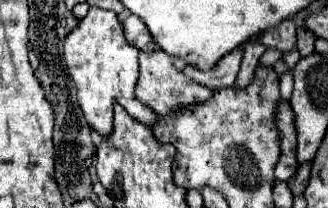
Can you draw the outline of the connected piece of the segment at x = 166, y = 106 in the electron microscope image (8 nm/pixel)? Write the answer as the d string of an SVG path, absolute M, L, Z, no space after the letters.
M161 48L153 50L153 52L139 52L139 80L137 80L137 100L145 106L149 106L155 114L169 114L175 108L179 108L181 104L199 104L205 102L213 90L197 84L195 80L187 78L183 72L179 72L171 60L171 56L167 52L163 52Z

